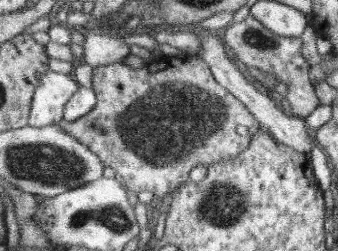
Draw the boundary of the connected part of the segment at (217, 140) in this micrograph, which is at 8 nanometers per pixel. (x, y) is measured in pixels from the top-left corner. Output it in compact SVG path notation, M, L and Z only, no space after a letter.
M163 56L143 65L142 69L131 69L122 62L100 66L93 69L92 87L96 88L98 98L95 109L77 121L63 119L57 124L99 155L103 167L111 168L130 193L134 193L139 177L151 179L151 189L157 189L157 179L151 173L151 159L161 161L155 169L161 171L159 196L162 197L175 191L181 183L189 182L189 173L195 167L209 167L243 153L262 127L258 118L230 93L230 89L215 79L209 65L197 58Z

